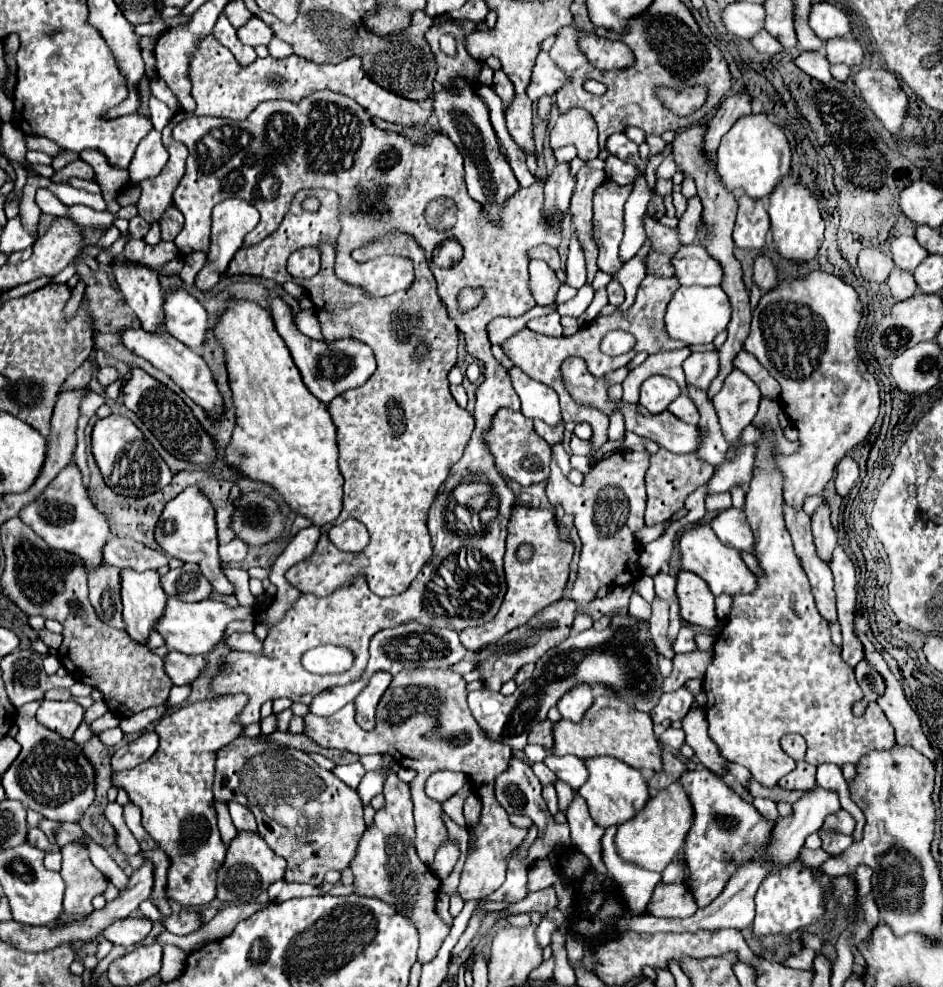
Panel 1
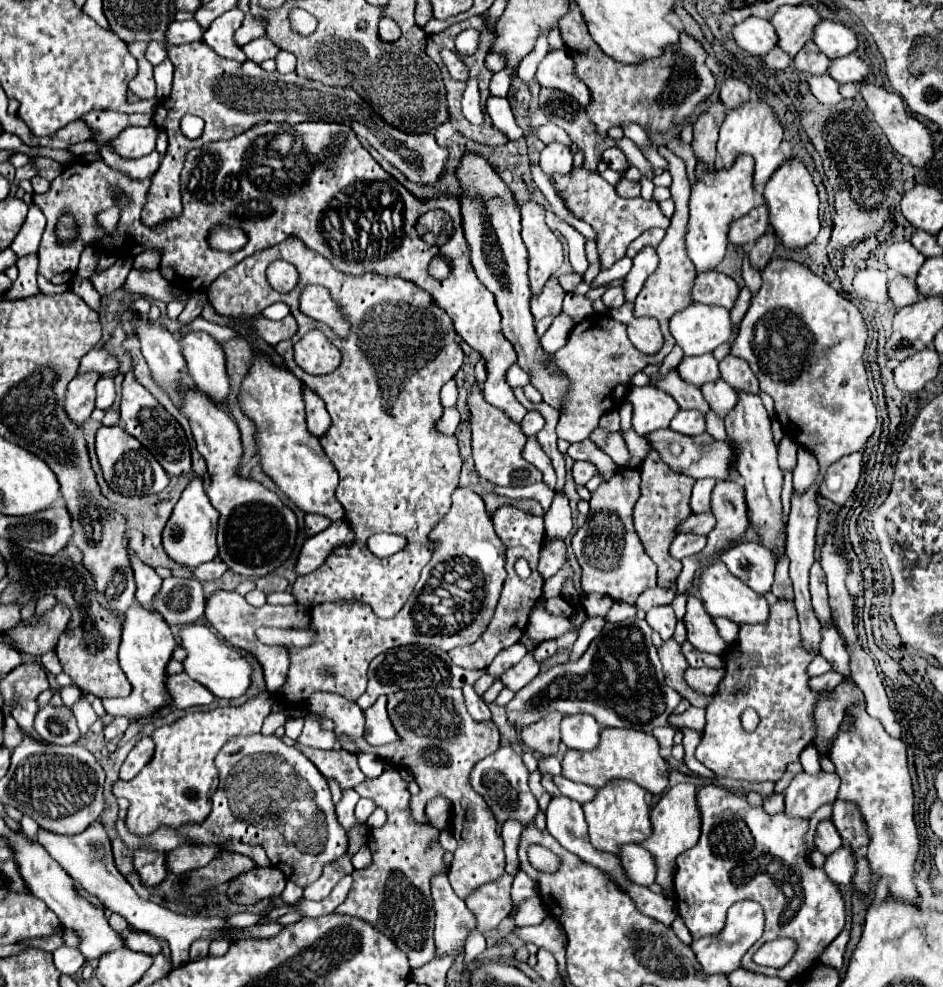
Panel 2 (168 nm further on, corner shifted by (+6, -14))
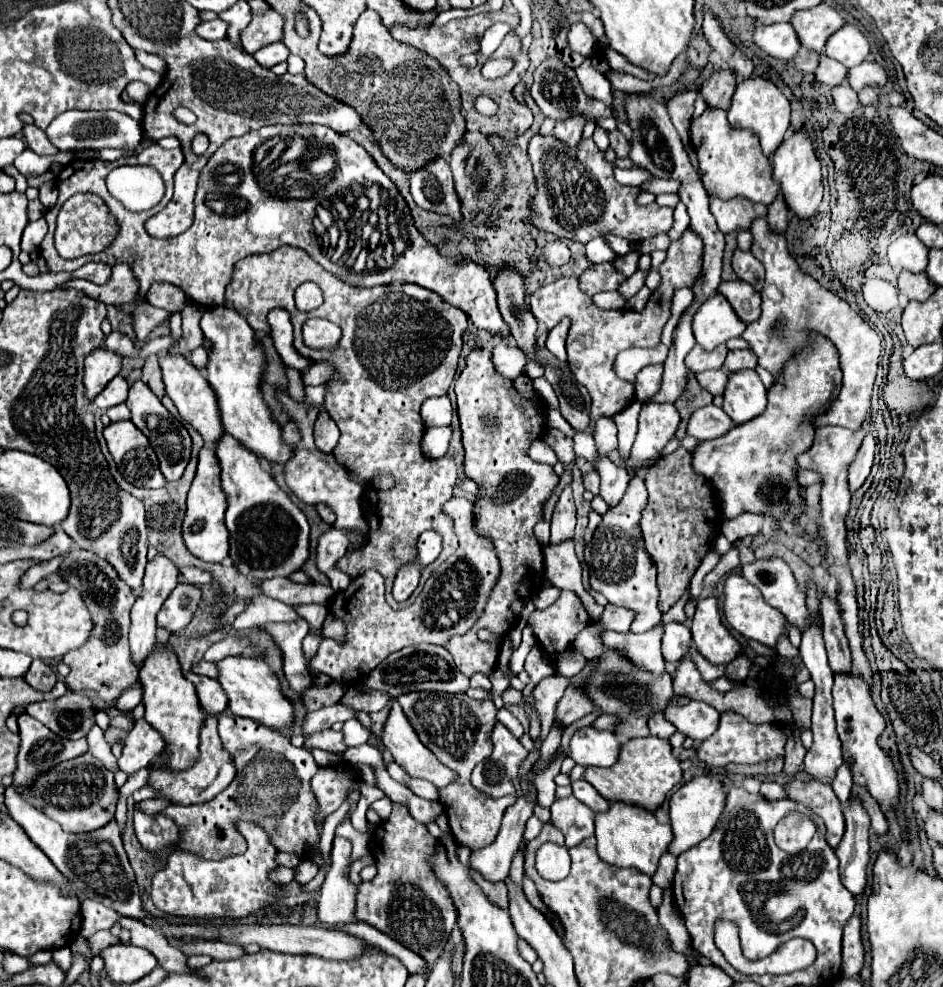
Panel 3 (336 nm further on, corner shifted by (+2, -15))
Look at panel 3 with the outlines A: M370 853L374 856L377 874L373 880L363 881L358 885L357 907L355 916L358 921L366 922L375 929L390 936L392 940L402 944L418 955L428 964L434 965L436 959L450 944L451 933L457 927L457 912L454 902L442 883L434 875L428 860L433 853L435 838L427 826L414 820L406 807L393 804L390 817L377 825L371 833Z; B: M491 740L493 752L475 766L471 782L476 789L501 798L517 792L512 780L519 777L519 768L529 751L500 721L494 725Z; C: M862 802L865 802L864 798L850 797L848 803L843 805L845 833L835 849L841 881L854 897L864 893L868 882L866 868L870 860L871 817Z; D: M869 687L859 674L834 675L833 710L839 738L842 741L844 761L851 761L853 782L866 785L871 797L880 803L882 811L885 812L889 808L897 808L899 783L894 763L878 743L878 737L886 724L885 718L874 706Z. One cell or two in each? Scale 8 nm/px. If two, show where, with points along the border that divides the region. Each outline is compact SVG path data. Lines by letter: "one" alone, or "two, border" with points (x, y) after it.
A: one
B: one
C: one
D: one

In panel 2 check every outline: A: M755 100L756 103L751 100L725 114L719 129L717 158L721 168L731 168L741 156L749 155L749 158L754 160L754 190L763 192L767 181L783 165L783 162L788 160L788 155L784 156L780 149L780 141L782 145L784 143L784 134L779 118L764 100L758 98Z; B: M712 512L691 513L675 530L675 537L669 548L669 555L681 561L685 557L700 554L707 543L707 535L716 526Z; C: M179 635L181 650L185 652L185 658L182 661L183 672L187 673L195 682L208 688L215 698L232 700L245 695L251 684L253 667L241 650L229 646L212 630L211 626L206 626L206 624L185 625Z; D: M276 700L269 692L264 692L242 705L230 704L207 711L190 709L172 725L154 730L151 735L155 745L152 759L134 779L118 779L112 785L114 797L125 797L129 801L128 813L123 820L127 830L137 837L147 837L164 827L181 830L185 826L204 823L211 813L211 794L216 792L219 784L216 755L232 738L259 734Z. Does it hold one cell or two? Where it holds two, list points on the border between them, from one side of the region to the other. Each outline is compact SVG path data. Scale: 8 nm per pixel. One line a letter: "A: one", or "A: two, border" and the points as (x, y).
A: one
B: two, border (675, 534), (694, 533), (706, 536)
C: one
D: one

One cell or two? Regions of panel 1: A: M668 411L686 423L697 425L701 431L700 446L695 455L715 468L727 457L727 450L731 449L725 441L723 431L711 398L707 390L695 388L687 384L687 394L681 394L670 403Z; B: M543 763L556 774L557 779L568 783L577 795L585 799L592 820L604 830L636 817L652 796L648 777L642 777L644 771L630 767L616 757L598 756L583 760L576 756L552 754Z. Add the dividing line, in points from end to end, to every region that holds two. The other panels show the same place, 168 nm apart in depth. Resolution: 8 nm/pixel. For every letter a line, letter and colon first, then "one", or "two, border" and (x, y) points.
A: two, border (687, 393), (699, 414), (697, 424)
B: two, border (585, 760), (588, 778), (576, 792)

